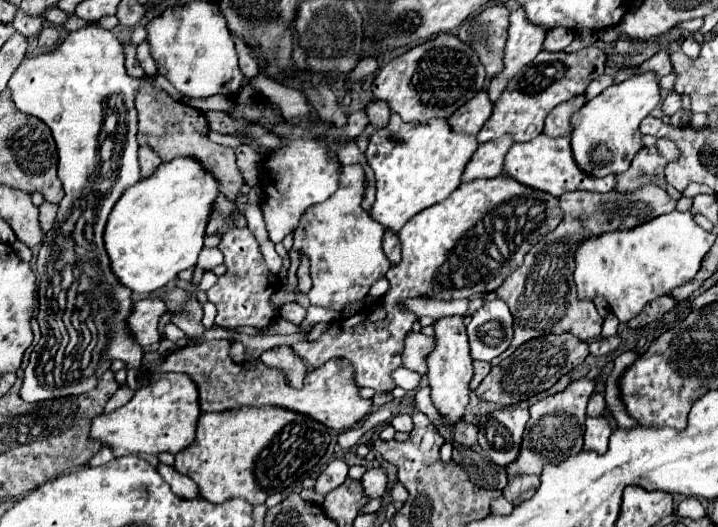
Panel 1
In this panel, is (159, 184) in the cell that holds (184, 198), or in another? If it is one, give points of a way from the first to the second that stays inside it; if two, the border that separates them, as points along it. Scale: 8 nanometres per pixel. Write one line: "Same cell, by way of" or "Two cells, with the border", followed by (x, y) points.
Same cell, by way of (174, 191)

